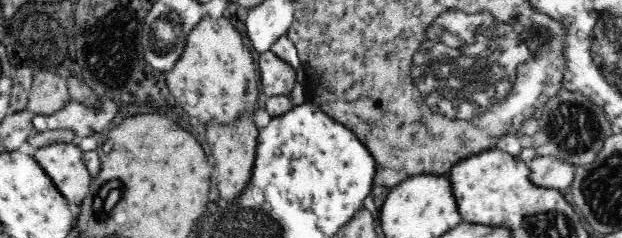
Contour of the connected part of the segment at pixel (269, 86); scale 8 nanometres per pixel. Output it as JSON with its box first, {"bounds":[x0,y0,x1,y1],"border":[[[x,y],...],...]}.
{"bounds":[258,51,297,97],"border":[[[272,51],[260,53],[258,66],[260,66],[264,93],[268,97],[277,95],[289,97],[297,83],[295,67]]]}

